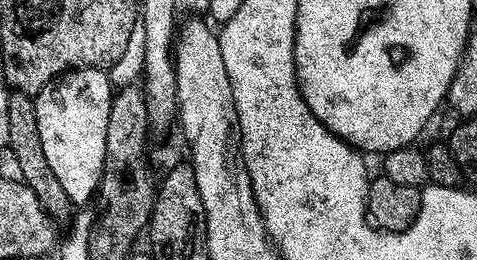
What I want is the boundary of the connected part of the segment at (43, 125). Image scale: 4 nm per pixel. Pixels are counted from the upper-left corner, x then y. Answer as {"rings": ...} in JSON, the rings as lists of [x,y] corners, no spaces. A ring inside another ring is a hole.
{"rings":[[[80,67],[66,72],[53,79],[42,91],[39,91],[36,105],[36,125],[40,129],[40,145],[44,145],[44,157],[48,157],[48,165],[60,185],[64,185],[64,193],[68,193],[71,204],[86,203],[95,198],[99,185],[102,184],[102,170],[106,156],[106,134],[108,133],[108,113],[112,98],[112,86],[105,70],[97,67]]]}

